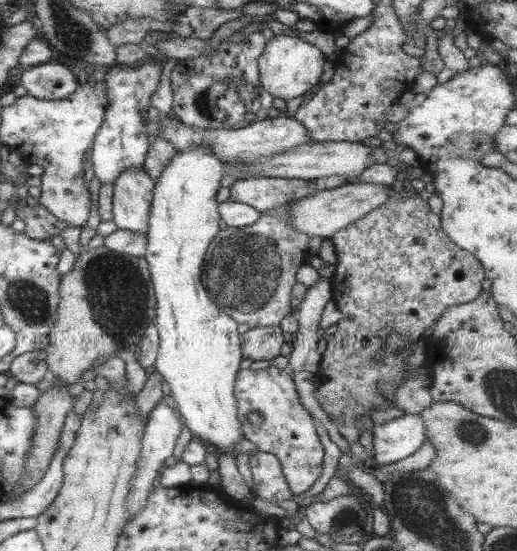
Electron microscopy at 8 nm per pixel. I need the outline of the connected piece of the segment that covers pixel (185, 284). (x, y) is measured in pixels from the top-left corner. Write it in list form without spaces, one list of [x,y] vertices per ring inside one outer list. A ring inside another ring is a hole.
[[[192,145],[190,149],[182,149],[177,151],[176,155],[170,159],[170,163],[164,167],[162,175],[155,180],[154,195],[152,197],[150,218],[149,218],[149,229],[147,237],[147,249],[143,258],[146,259],[149,264],[149,271],[151,274],[152,284],[155,290],[156,296],[156,313],[157,319],[155,325],[159,331],[159,353],[158,358],[154,362],[151,370],[154,370],[162,376],[162,379],[167,387],[167,391],[176,401],[176,411],[182,417],[182,421],[191,431],[192,435],[199,437],[201,440],[210,446],[210,448],[216,451],[228,451],[232,454],[234,447],[238,445],[242,436],[242,424],[238,420],[238,412],[236,403],[236,396],[234,396],[234,383],[240,371],[240,362],[243,360],[242,351],[240,348],[240,337],[241,333],[238,332],[238,322],[234,321],[233,317],[230,317],[226,312],[220,311],[220,308],[212,301],[212,298],[208,295],[208,291],[204,288],[201,281],[202,265],[206,256],[206,251],[210,248],[210,243],[216,238],[216,235],[220,230],[220,219],[219,215],[219,204],[216,201],[217,191],[221,185],[222,178],[224,175],[224,164],[210,149],[206,149],[204,145]]]

